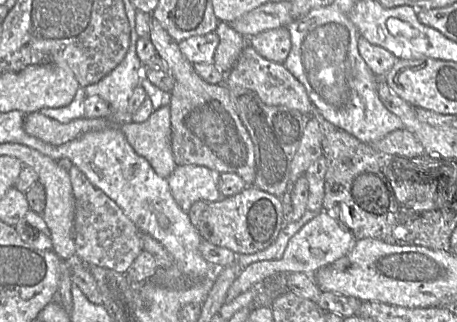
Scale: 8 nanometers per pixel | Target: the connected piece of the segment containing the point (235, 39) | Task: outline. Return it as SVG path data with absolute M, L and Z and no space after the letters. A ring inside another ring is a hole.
M222 21L218 23L215 33L219 37L219 43L214 52L213 64L227 74L234 67L248 39Z

